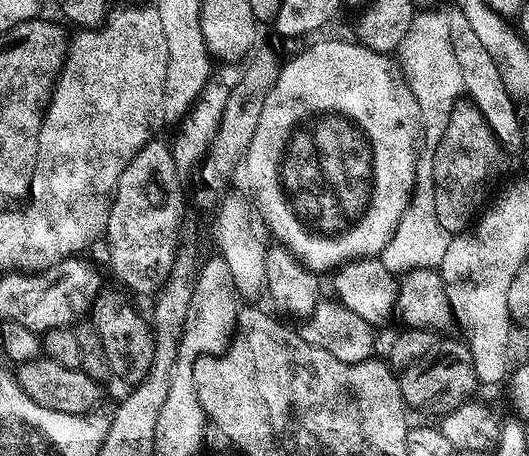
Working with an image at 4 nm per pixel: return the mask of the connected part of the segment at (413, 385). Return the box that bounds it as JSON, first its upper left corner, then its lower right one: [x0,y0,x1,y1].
[398,338,477,417]

